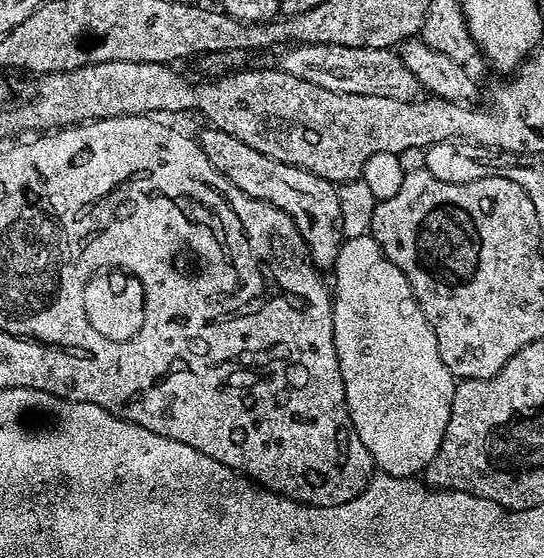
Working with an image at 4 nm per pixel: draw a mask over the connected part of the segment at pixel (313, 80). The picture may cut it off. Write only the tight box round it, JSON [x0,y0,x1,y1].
[280,45,419,100]

